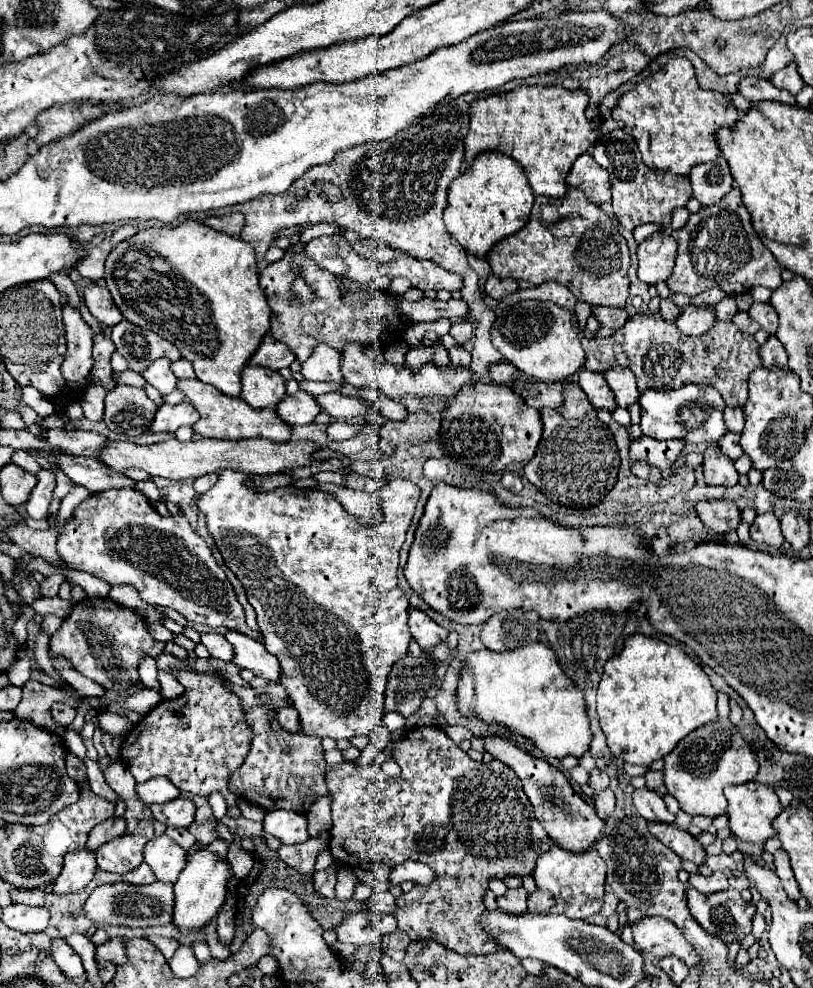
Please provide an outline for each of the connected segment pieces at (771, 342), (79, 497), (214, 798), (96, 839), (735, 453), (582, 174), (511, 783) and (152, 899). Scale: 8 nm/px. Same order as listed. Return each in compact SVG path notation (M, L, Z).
M770 336L762 346L760 346L760 356L764 366L788 366L788 356L782 346L782 342L776 336Z
M76 486L76 488L62 500L62 504L60 504L60 512L58 512L60 518L58 518L58 524L64 524L64 522L70 518L72 510L74 510L82 500L86 500L90 494L92 494L92 492L86 490L86 488Z
M212 794L210 796L210 806L212 806L213 815L216 816L216 820L220 820L226 815L227 807L225 807L225 804L226 802L220 794Z
M123 817L120 818L110 818L106 822L100 822L98 826L94 826L94 830L90 832L88 836L88 842L86 842L86 848L96 852L102 844L122 836L126 832L126 820Z
M726 432L726 434L724 434L724 438L718 442L718 446L720 446L722 454L724 454L724 456L728 456L730 460L736 460L736 458L740 458L740 456L744 454L744 452L742 452L742 448L740 448L740 444L738 444L738 438L740 438L740 434Z
M584 152L570 168L566 182L578 190L582 190L586 194L586 198L590 202L594 202L596 206L608 202L612 198L610 192L610 178L608 172L598 166L592 158L592 154Z
M438 726L408 730L402 740L390 744L390 758L394 758L402 768L398 778L388 778L378 764L358 766L344 760L334 768L326 768L326 784L332 794L332 828L328 848L334 860L348 866L380 862L390 868L406 860L428 864L436 872L434 882L428 886L416 884L410 892L396 900L398 910L394 916L398 920L398 928L406 932L412 942L432 938L452 950L458 950L460 954L496 952L498 944L482 926L488 880L504 880L506 876L524 878L534 870L538 856L552 846L546 830L534 816L534 808L522 790L520 778L498 760L472 760Z
M126 882L102 884L84 902L84 914L94 924L132 926L132 928L168 926L168 924L172 924L172 908L174 908L172 884L164 884L164 882L154 882L148 886L134 886L134 884L126 884Z

